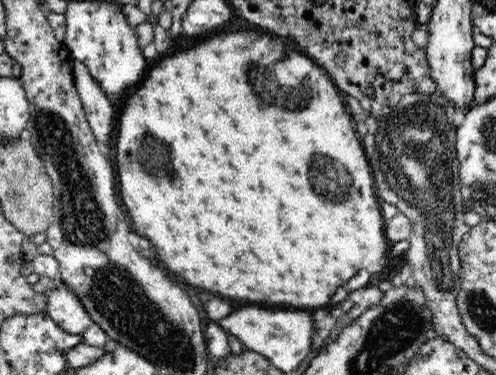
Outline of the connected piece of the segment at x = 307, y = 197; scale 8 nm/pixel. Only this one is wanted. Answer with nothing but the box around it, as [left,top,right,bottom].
[108,30,392,310]

